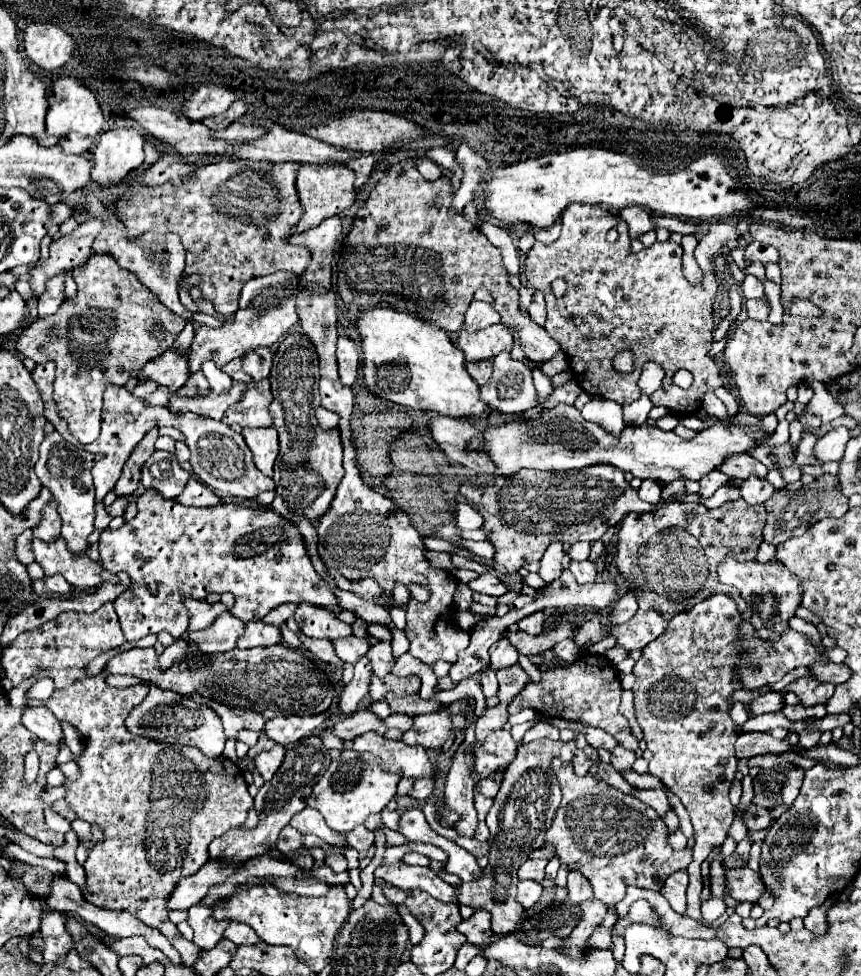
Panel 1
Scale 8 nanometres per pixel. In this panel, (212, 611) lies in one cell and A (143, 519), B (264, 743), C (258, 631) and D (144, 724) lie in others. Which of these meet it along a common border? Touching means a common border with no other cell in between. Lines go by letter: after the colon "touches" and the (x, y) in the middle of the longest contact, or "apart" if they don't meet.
A: touches (187, 609)
B: apart
C: apart
D: apart

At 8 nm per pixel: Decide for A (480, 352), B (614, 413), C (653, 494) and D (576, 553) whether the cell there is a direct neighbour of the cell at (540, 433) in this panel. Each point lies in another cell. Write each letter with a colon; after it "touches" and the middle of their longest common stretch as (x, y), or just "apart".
A: apart
B: touches (601, 425)
C: touches (654, 479)
D: apart

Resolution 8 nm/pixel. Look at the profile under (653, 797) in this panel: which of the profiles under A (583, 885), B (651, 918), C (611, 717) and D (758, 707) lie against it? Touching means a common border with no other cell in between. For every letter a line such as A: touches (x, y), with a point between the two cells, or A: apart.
A: apart
B: apart
C: apart
D: apart

